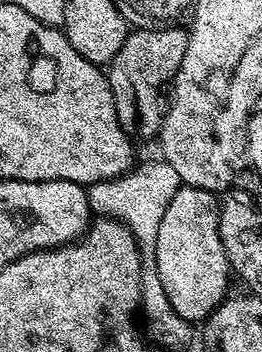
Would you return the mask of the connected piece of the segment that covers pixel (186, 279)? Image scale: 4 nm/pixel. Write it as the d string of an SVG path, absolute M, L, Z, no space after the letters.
M180 185L173 201L169 201L169 209L165 209L165 217L161 217L160 236L179 239L179 243L160 241L155 245L154 269L161 277L161 289L165 289L165 297L169 297L169 305L173 305L173 313L177 317L185 317L193 325L202 324L215 312L223 302L227 291L227 275L232 274L231 263L227 260L225 245L221 245L219 232L219 203L216 192Z

